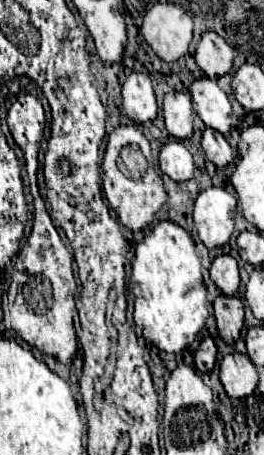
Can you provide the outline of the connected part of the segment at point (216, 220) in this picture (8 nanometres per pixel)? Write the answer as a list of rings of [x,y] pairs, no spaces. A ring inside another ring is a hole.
[[[206,188],[194,202],[194,226],[206,248],[222,246],[234,232],[236,198],[224,188]]]

